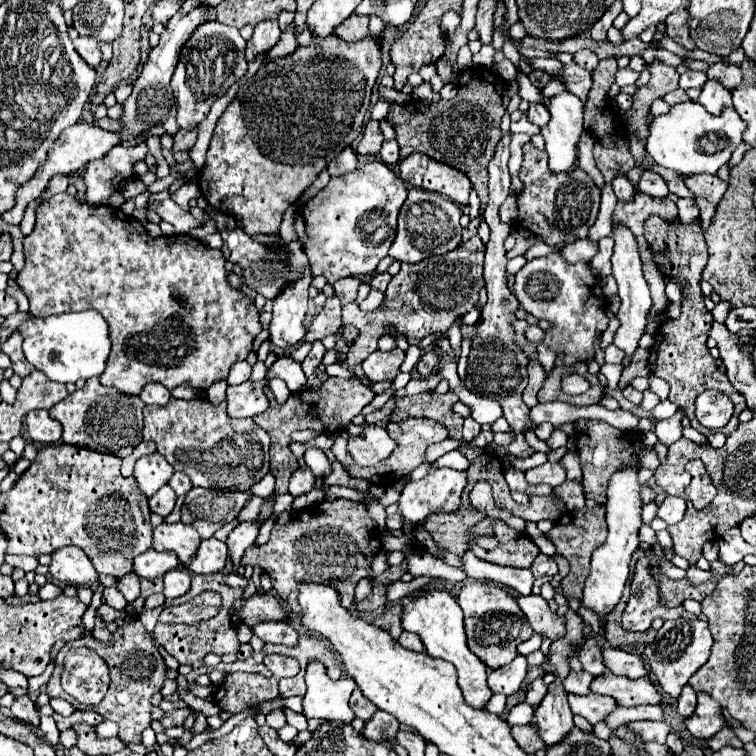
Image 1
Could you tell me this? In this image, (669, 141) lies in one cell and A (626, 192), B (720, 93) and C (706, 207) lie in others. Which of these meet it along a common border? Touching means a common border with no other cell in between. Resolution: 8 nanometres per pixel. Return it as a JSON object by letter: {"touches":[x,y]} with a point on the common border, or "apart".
{"A":"apart","B":{"touches":[710,111]},"C":{"touches":[699,173]}}

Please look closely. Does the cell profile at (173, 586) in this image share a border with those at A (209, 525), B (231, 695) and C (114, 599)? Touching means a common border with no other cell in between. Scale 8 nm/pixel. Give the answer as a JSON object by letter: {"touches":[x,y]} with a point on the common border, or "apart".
{"A":"apart","B":"apart","C":"apart"}

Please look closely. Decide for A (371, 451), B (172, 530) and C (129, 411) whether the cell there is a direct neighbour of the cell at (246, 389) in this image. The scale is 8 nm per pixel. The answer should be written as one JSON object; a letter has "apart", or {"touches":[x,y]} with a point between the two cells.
{"A":"apart","B":"apart","C":"apart"}

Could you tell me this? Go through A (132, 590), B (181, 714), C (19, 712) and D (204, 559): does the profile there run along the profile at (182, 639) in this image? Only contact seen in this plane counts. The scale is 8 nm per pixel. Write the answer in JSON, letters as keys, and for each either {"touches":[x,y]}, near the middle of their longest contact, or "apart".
{"A":"apart","B":"apart","C":"apart","D":{"touches":[205,574]}}

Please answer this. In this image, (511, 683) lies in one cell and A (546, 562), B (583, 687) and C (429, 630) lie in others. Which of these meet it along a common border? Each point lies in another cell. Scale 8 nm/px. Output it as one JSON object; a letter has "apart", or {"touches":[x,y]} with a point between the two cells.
{"A":"apart","B":"apart","C":{"touches":[487,683]}}

